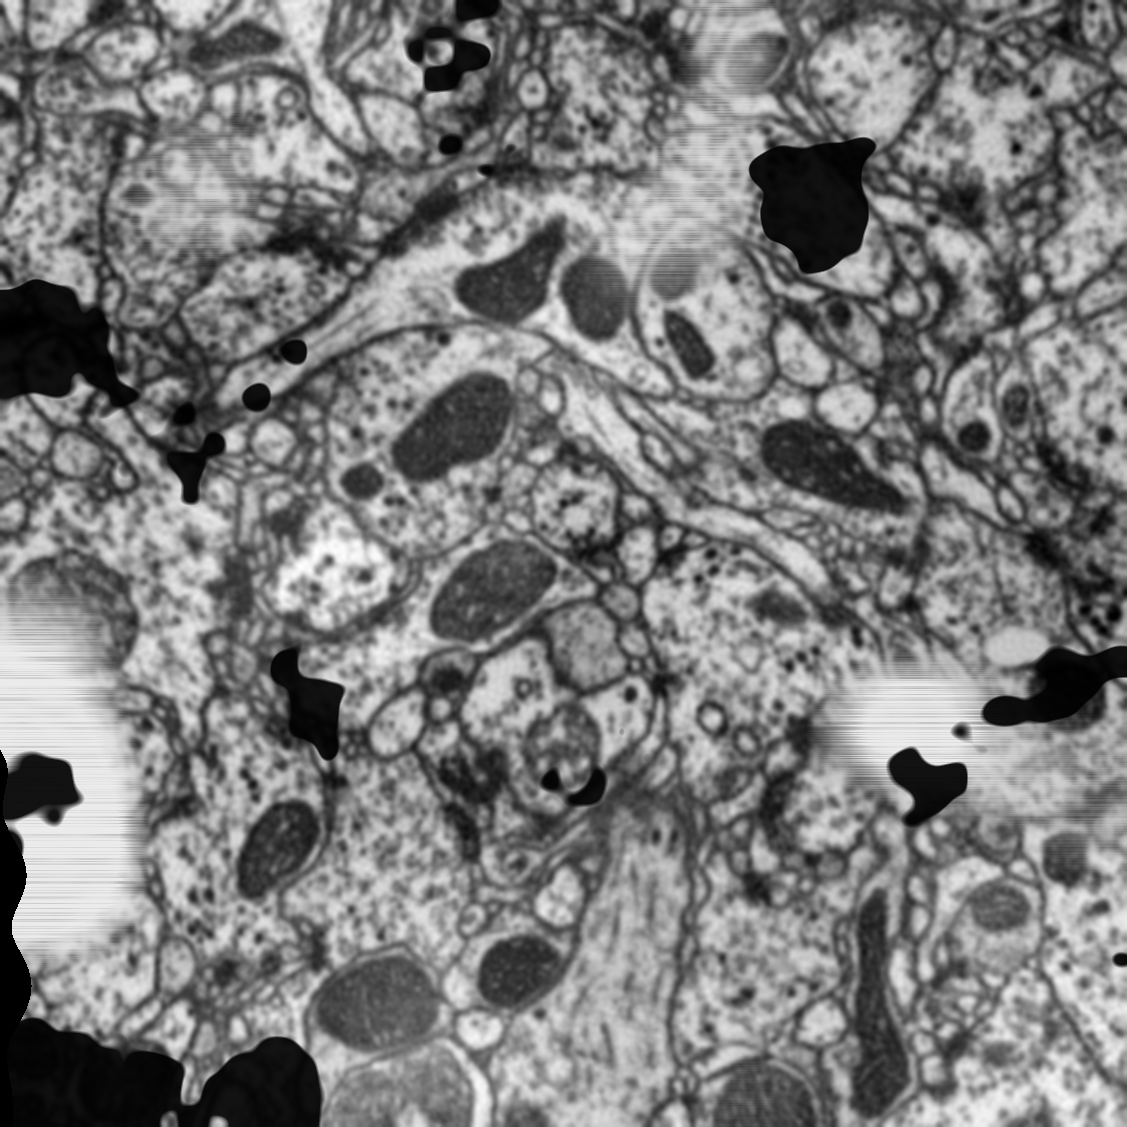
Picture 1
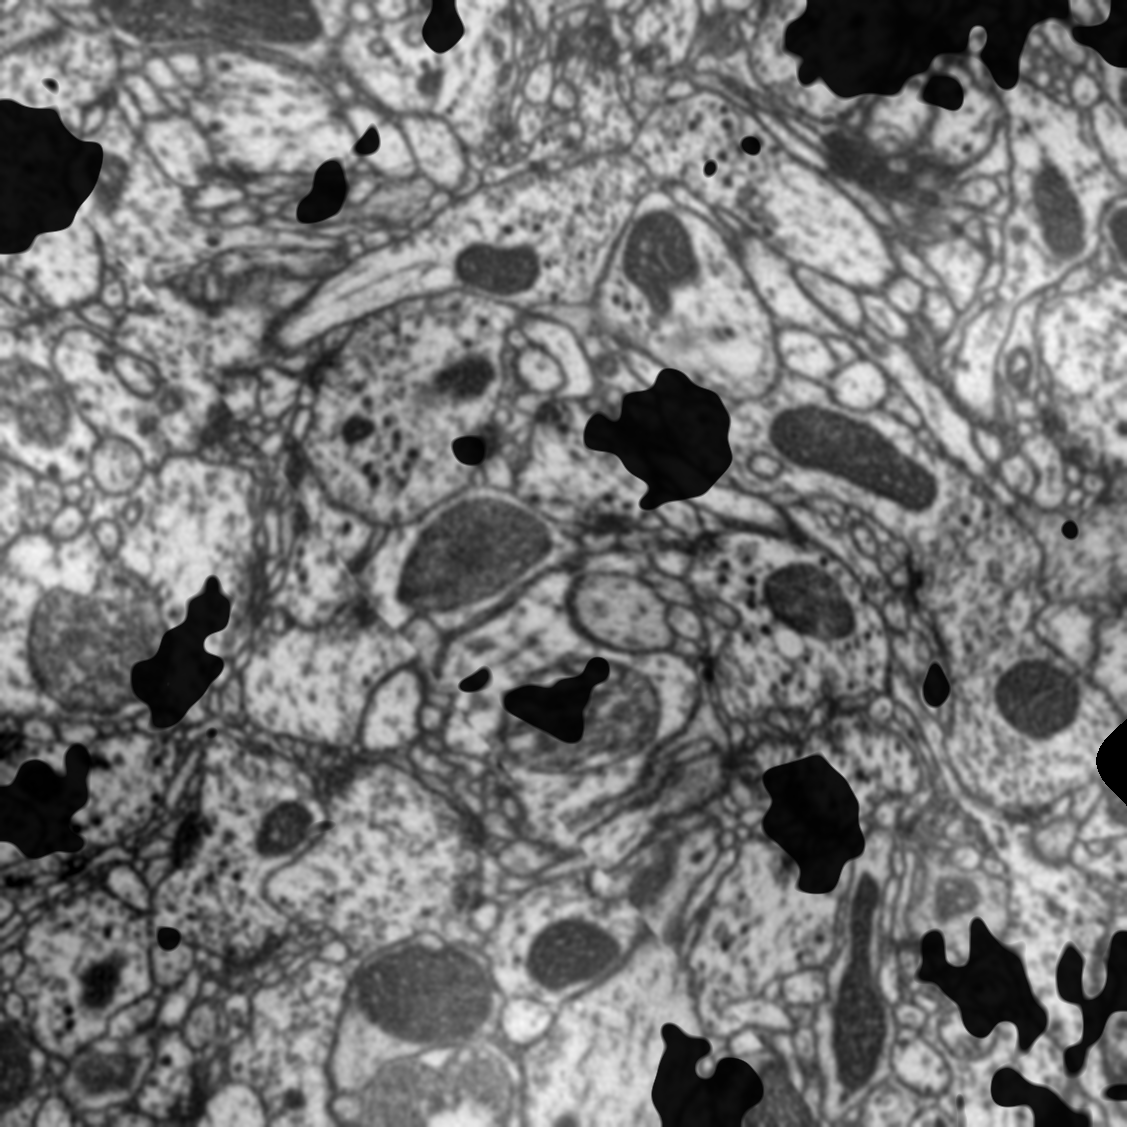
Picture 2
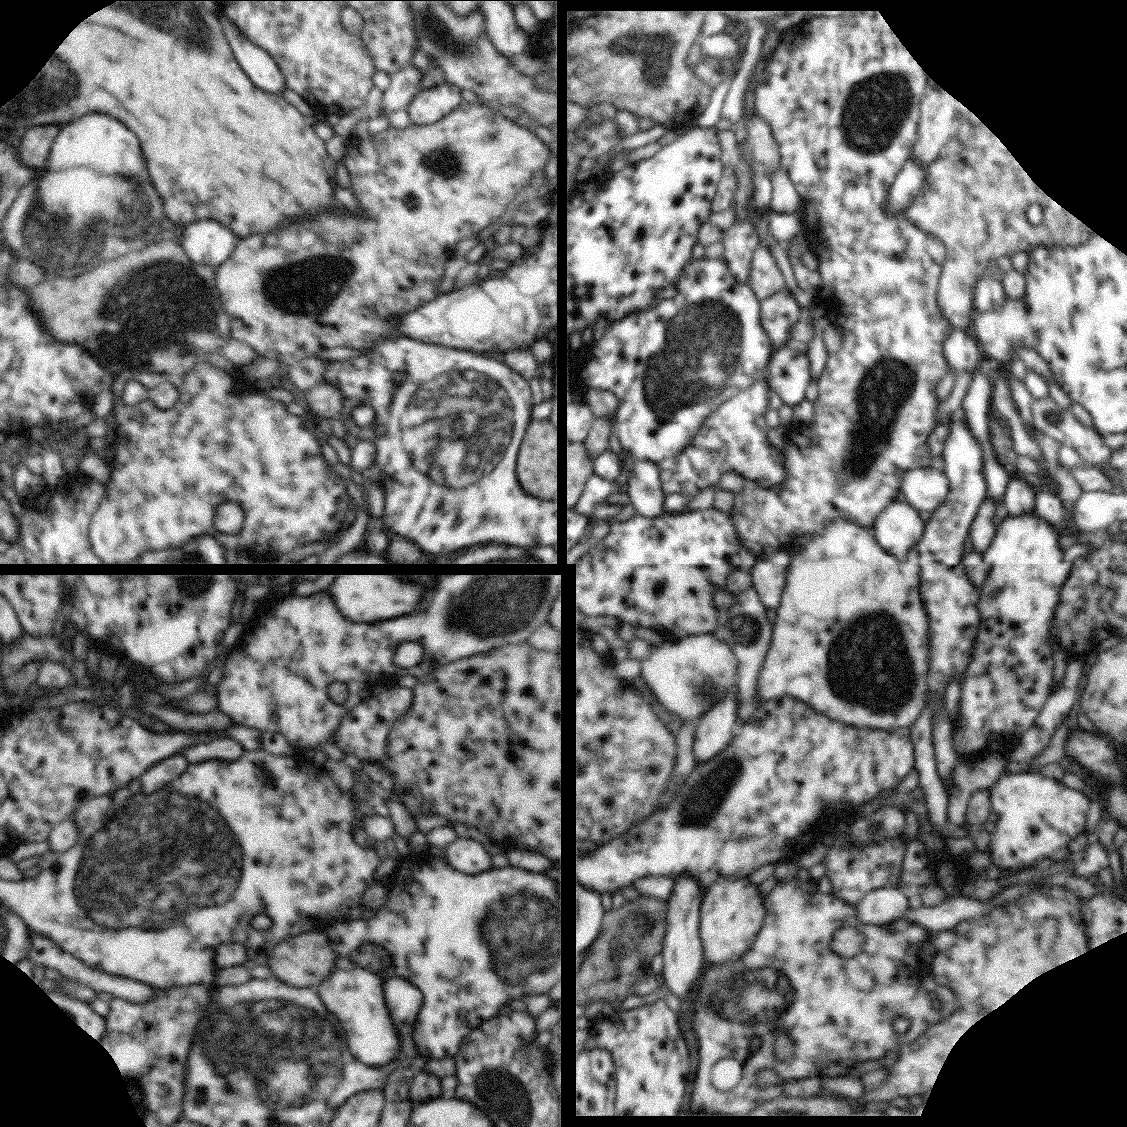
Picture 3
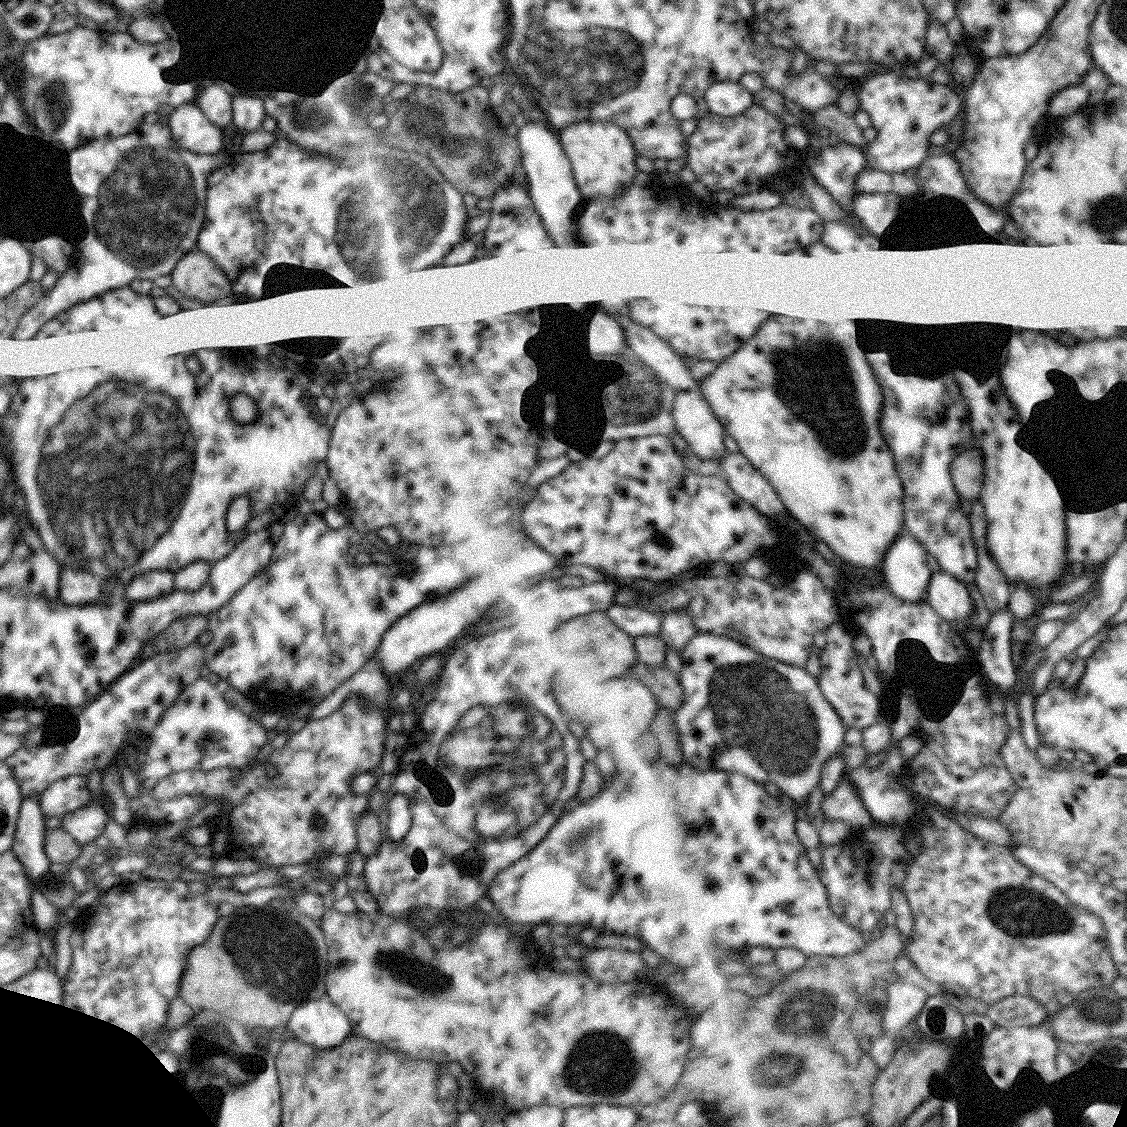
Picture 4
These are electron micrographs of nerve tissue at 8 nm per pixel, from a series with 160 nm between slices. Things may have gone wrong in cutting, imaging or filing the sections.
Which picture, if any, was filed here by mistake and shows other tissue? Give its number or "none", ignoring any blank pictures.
none

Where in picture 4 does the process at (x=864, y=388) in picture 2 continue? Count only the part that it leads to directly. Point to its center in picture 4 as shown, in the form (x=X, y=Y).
(x=948, y=598)

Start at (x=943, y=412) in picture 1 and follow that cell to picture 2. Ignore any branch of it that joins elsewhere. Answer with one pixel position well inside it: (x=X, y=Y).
(x=1061, y=180)

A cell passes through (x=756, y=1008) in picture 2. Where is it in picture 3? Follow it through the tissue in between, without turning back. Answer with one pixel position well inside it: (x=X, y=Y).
(x=403, y=84)

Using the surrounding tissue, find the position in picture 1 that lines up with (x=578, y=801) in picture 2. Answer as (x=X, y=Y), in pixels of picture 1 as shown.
(x=556, y=836)

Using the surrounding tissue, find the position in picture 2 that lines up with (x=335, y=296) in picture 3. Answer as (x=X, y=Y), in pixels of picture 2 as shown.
(x=601, y=924)

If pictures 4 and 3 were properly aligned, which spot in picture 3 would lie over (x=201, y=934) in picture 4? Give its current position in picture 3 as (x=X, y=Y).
(x=88, y=342)

